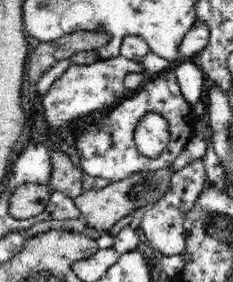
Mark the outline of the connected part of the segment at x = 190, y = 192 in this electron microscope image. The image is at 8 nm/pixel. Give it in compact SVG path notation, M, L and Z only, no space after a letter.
M195 160L185 168L181 168L172 175L172 188L165 192L152 206L146 208L144 215L140 216L137 227L142 238L151 248L155 248L164 255L182 255L185 252L184 223L187 214L193 210L193 205L206 183L205 164L202 160Z

